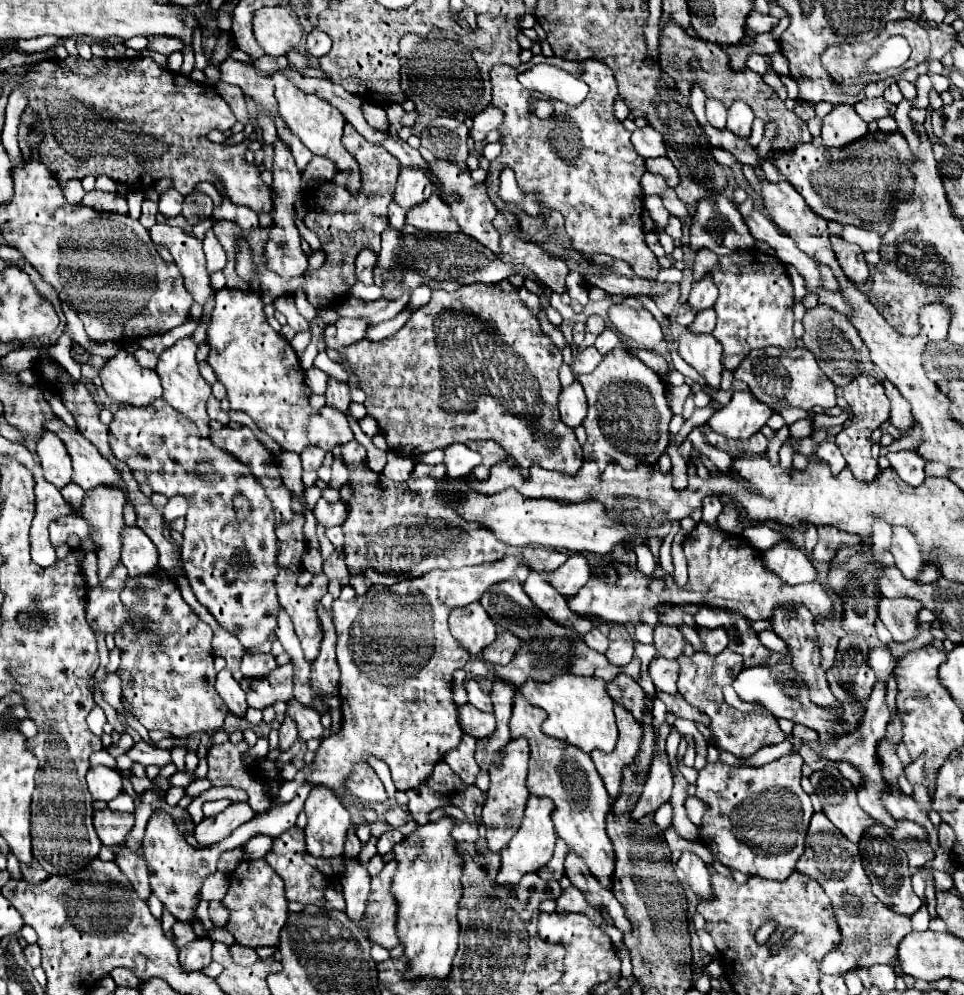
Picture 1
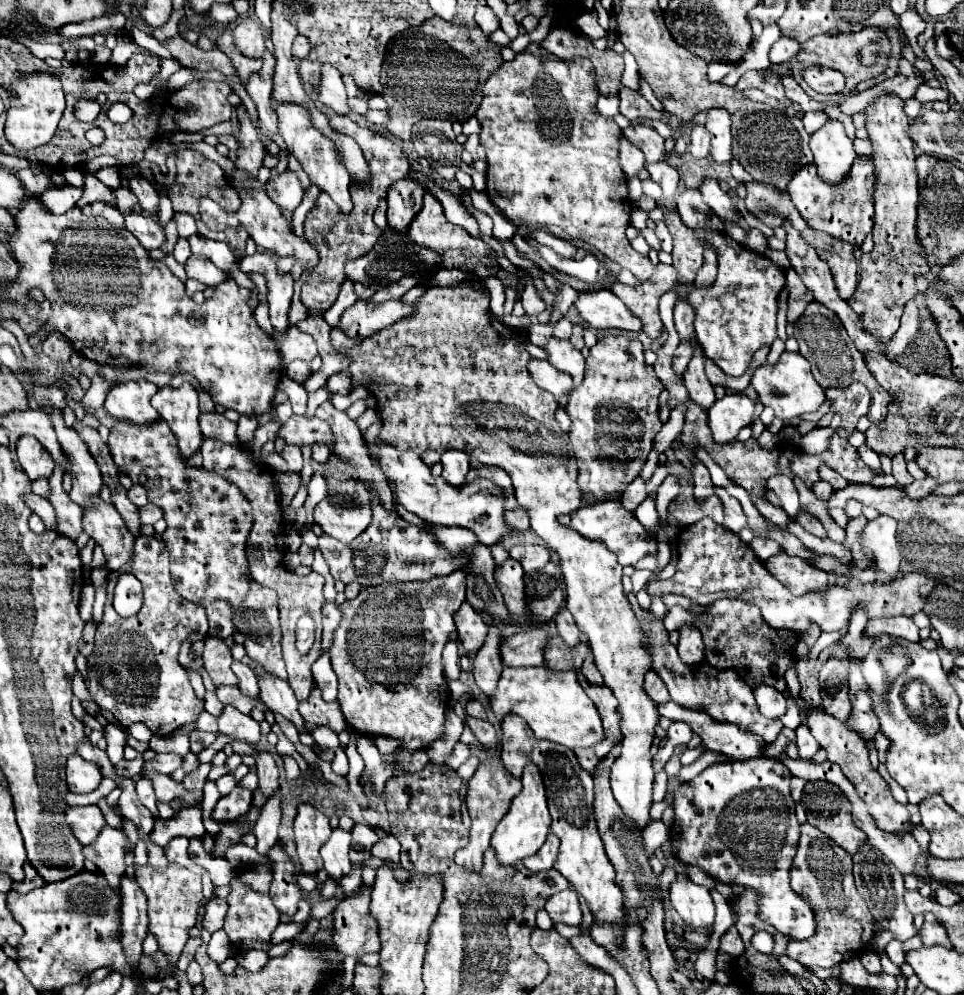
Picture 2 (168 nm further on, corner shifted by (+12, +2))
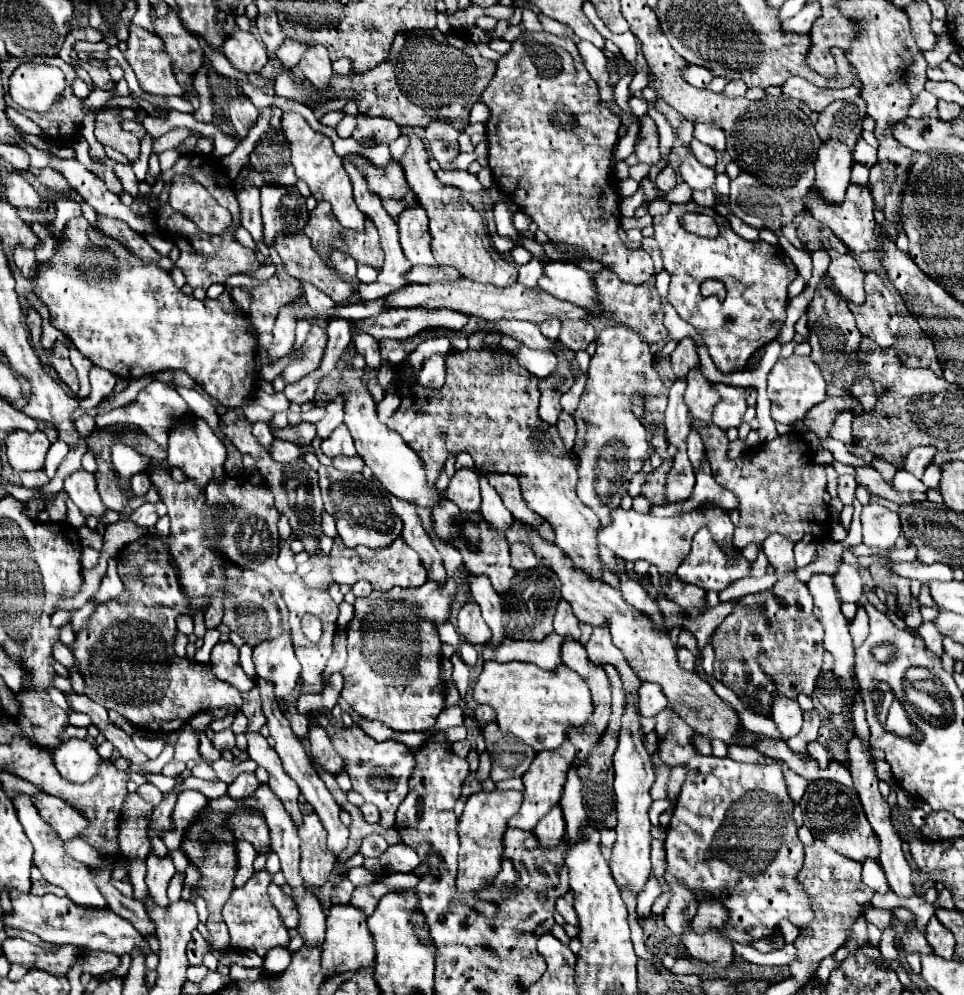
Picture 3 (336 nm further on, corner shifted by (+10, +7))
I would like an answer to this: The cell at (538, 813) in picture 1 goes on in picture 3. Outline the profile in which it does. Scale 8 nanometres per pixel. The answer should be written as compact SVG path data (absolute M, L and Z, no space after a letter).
M565 740L557 750L539 752L535 760L531 762L529 770L523 774L523 804L521 810L509 820L509 828L521 828L521 830L533 830L535 824L561 800L561 786L565 786L565 770L575 764L575 748L569 740Z

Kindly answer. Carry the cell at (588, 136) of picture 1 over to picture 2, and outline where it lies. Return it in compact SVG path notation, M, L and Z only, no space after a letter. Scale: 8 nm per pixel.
M531 43L523 53L517 53L513 61L503 63L495 73L491 73L491 77L485 81L483 85L483 101L475 113L475 117L481 123L481 145L487 149L487 195L493 201L493 205L515 225L515 221L551 221L551 225L561 225L573 239L583 239L589 245L593 245L595 249L599 249L601 253L605 253L609 259L617 261L621 267L631 269L631 273L639 279L645 281L651 277L653 273L653 265L649 261L649 257L637 253L631 243L625 237L625 229L629 227L629 219L631 219L631 211L633 205L629 201L629 189L627 189L627 181L625 181L625 173L619 165L619 133L621 129L617 127L617 123L613 119L607 119L603 115L599 115L595 111L595 103L597 103L599 91L595 87L595 69L593 63L589 59L583 57L575 57L569 61L561 61L555 59L553 55L547 55L547 51L541 51L537 43Z

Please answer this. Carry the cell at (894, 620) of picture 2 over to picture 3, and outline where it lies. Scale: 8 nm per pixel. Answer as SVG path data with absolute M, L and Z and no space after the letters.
M863 610L857 612L857 616L851 622L849 630L851 630L851 636L853 636L853 644L861 646L861 642L865 642L867 634L869 634L869 618L867 618L867 614Z

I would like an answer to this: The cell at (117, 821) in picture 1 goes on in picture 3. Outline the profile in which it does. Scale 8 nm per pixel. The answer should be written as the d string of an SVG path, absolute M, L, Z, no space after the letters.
M37 792L31 798L33 798L33 806L41 810L41 818L45 818L63 840L77 838L77 834L89 824L87 818L83 818L73 806L69 806L65 800L57 796Z

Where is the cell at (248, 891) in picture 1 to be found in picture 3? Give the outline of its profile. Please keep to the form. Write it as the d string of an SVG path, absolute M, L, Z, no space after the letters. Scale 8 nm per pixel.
M255 872L243 888L235 888L227 904L223 906L223 920L229 928L231 934L231 948L241 948L241 950L251 950L259 956L265 956L271 948L289 946L289 934L287 928L283 926L275 906L271 904L267 896L267 886L271 884L271 874L269 872Z

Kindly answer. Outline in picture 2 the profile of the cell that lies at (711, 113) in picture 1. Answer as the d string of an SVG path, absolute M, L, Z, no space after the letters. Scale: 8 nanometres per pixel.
M703 123L695 125L691 131L691 143L689 143L689 151L693 153L693 157L707 157L711 149L711 135L707 135L707 129L703 127Z

